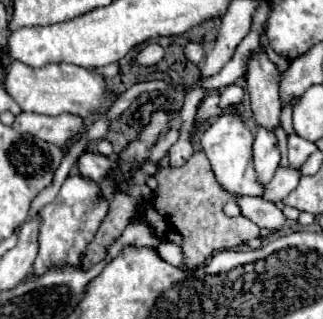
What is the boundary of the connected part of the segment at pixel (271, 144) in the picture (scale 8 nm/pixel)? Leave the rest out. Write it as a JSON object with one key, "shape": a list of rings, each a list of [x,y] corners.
{"shape":[[[259,127],[255,133],[255,143],[253,143],[253,165],[263,185],[271,181],[279,161],[281,161],[281,151],[279,151],[275,133],[265,131],[265,127]]]}

